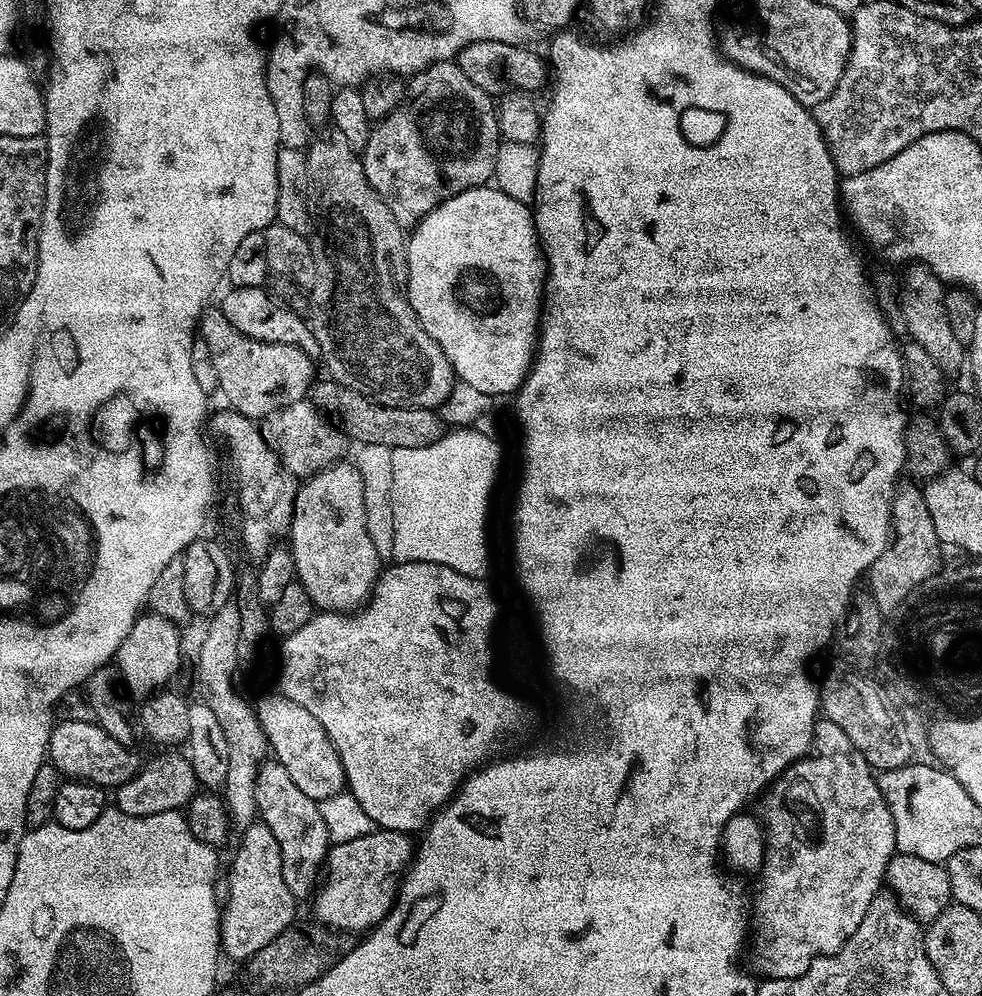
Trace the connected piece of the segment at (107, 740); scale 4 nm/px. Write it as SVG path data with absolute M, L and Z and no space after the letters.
M61 719L50 734L47 759L60 771L61 777L87 781L98 778L105 789L115 790L142 767L142 760L132 751L129 745L112 738L95 722Z

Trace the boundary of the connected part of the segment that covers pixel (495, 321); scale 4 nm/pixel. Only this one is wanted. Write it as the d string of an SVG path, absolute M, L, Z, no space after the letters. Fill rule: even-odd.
M495 186L468 188L462 194L442 202L433 212L422 217L420 223L411 229L406 247L408 250L408 305L414 310L420 327L430 334L430 338L434 338L434 342L438 342L438 346L442 346L442 354L446 354L446 358L452 363L457 377L463 383L474 386L493 398L504 396L507 392L515 393L528 377L536 355L546 279L546 261L540 247L540 237L536 234L533 209L525 201L510 198L510 194L501 192Z

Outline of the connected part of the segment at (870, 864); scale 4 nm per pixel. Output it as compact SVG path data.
M824 719L816 721L814 751L780 773L759 801L758 816L766 837L767 879L784 896L780 900L784 916L772 916L772 924L762 924L764 945L756 952L761 977L770 980L798 978L819 956L834 955L866 918L866 910L870 910L872 899L885 883L888 862L897 853L892 807L880 788L877 773L846 736L845 725Z

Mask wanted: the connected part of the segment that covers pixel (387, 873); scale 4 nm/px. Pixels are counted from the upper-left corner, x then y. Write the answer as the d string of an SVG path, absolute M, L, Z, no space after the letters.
M380 828L373 830L370 834L362 834L362 838L350 838L350 842L333 843L328 850L322 883L314 892L315 919L323 925L328 925L329 928L353 934L360 934L360 931L363 933L379 924L385 914L392 909L398 885L414 859L414 840L412 839L413 837L407 832L391 832L388 828Z

